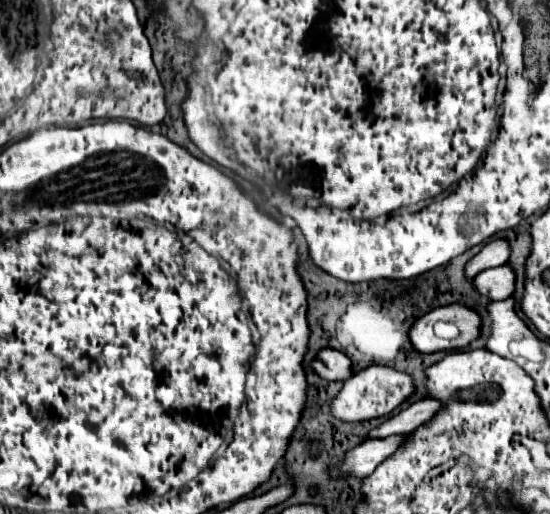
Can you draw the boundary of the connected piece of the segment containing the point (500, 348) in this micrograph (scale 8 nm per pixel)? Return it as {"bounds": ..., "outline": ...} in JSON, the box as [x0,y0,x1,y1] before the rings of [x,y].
{"bounds":[487,298,533,360],"outline":[[[515,298],[491,302],[489,314],[491,314],[493,324],[491,324],[491,336],[489,336],[489,342],[487,342],[487,350],[515,360],[515,356],[509,350],[509,344],[513,340],[533,336],[531,328],[515,312]]]}

